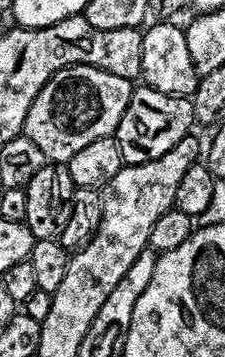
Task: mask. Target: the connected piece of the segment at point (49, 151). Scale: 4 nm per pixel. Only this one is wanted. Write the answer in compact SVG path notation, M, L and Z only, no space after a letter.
M88 64L62 68L49 78L49 82L45 82L45 86L41 86L37 98L33 98L33 106L29 106L29 114L23 123L23 132L37 142L41 154L45 154L48 161L65 162L73 158L77 150L89 146L89 142L114 136L121 114L125 114L125 106L129 106L132 91L132 81L117 78L117 74L109 74Z

